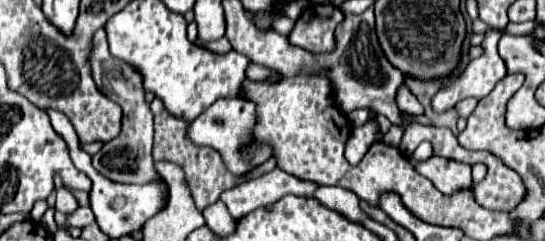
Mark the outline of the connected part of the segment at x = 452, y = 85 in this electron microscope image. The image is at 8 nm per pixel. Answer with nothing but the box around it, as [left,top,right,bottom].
[431,29,507,113]

